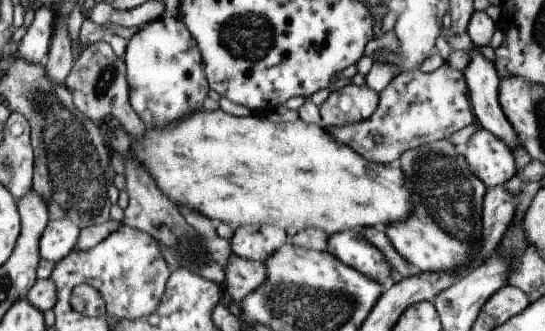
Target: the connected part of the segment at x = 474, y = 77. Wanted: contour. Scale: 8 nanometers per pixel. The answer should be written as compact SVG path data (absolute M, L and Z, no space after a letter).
M474 45L471 50L468 50L468 66L464 73L464 80L466 80L466 86L468 86L470 104L476 120L482 125L483 129L489 130L492 134L495 134L502 142L506 143L506 146L510 150L518 148L518 135L514 132L514 128L506 116L504 116L502 107L499 103L498 89L500 88L499 76L494 66L494 63L488 60L481 52L478 47Z

